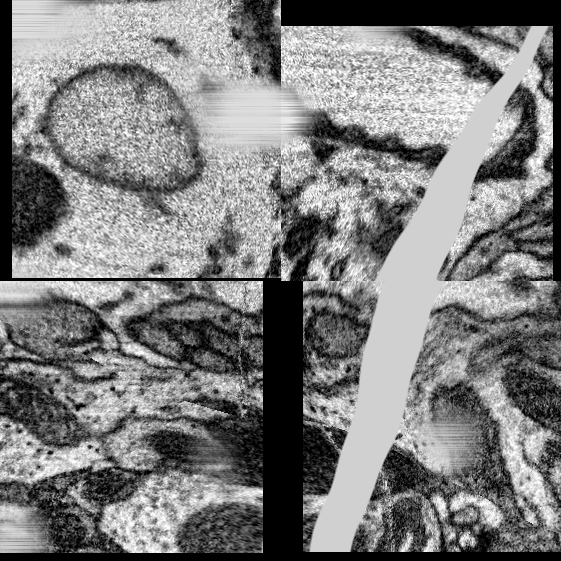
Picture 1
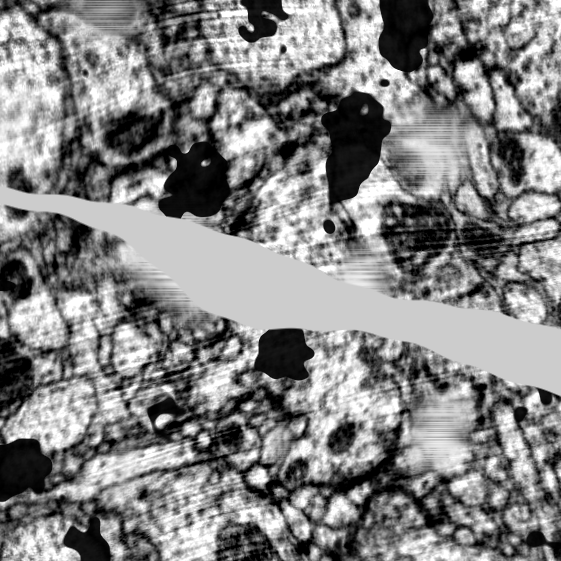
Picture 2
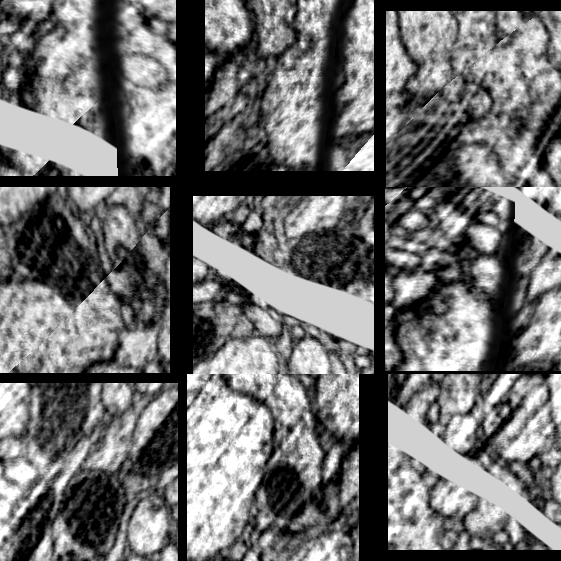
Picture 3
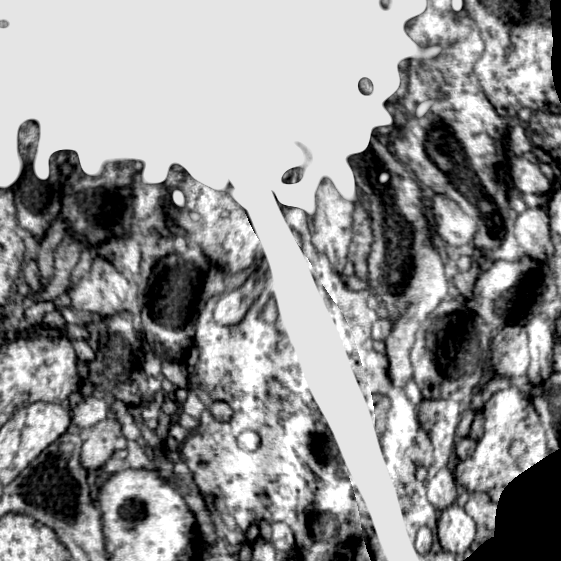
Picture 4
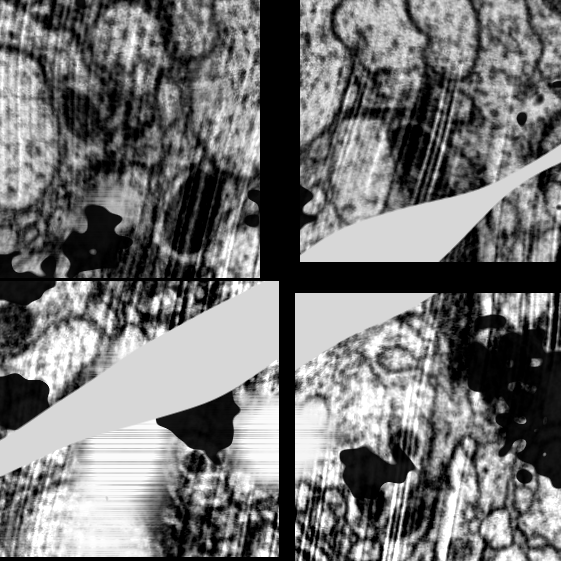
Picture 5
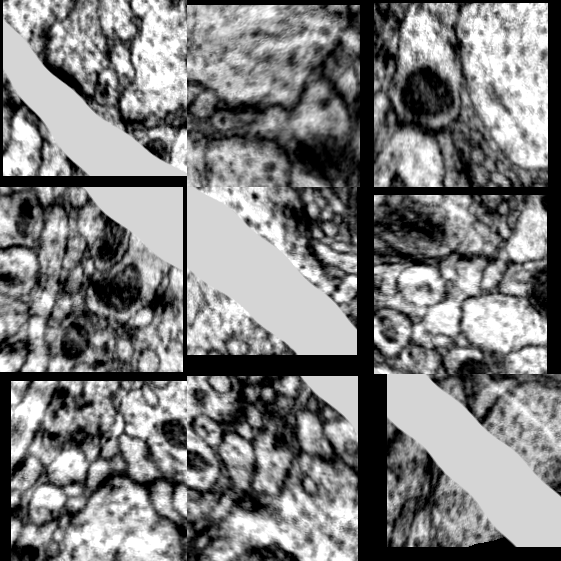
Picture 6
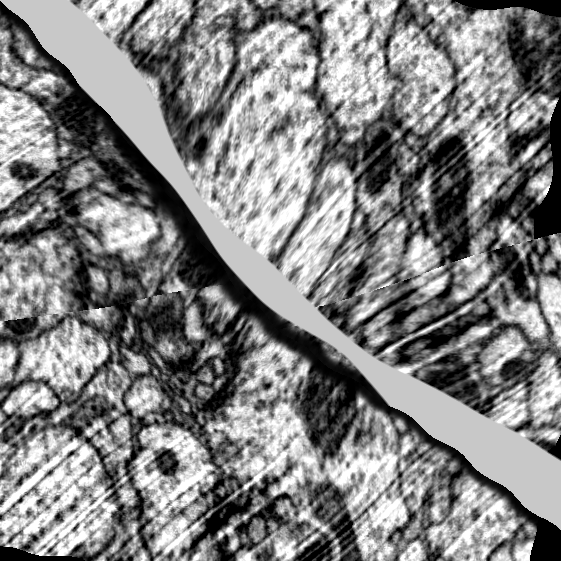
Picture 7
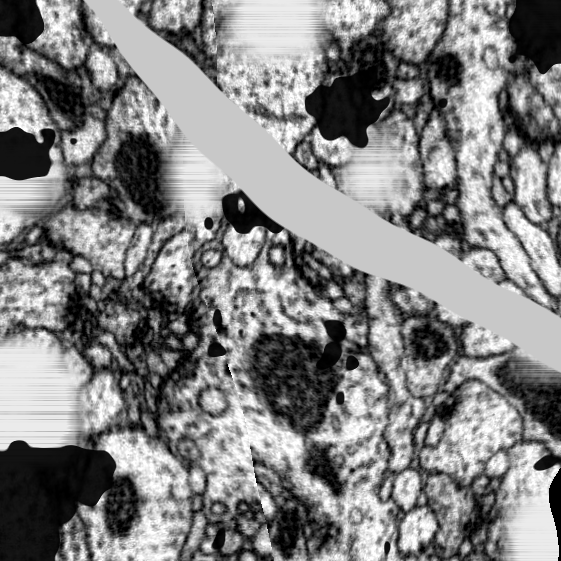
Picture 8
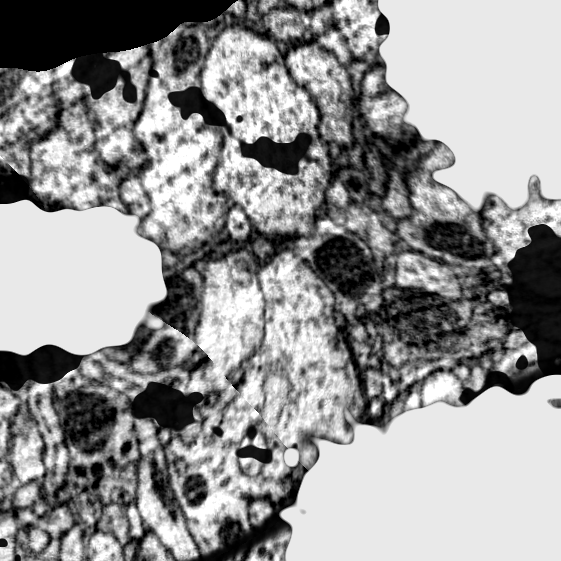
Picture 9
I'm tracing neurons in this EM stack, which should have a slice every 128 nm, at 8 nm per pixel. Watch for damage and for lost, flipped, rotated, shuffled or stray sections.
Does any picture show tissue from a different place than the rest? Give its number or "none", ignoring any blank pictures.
1

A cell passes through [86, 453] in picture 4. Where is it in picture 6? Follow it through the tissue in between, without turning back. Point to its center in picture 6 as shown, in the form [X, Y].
[420, 287]

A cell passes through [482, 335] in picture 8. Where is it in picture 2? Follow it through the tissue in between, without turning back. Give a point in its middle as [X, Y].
[523, 300]

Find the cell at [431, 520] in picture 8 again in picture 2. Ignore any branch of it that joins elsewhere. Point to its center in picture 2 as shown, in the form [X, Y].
[471, 488]

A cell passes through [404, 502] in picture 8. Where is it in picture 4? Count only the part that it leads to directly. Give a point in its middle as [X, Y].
[441, 492]

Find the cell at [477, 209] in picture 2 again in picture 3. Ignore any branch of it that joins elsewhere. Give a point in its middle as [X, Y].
[117, 395]

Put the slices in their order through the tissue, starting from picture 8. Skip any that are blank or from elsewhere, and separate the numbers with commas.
8, 7, 4, 5, 3, 9, 6, 2

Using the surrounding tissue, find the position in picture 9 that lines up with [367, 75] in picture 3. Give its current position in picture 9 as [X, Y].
[193, 172]

